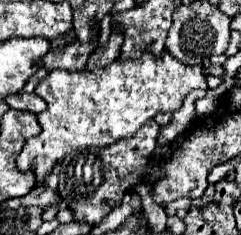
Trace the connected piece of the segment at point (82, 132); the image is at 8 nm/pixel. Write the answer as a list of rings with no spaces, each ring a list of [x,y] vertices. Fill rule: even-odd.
[[[144,51],[138,59],[116,59],[110,65],[94,71],[50,71],[48,77],[44,77],[34,93],[40,95],[48,109],[38,115],[38,123],[42,127],[40,135],[34,139],[28,139],[24,143],[24,149],[20,151],[16,163],[20,171],[34,171],[38,185],[44,181],[44,177],[52,171],[58,159],[68,155],[74,149],[80,147],[104,147],[112,141],[118,141],[122,137],[132,137],[136,129],[140,129],[148,119],[152,119],[160,111],[176,111],[182,107],[184,97],[192,89],[208,89],[206,87],[206,75],[200,65],[184,65],[176,57],[172,57],[168,51],[162,53],[162,57],[152,55],[150,51]]]

